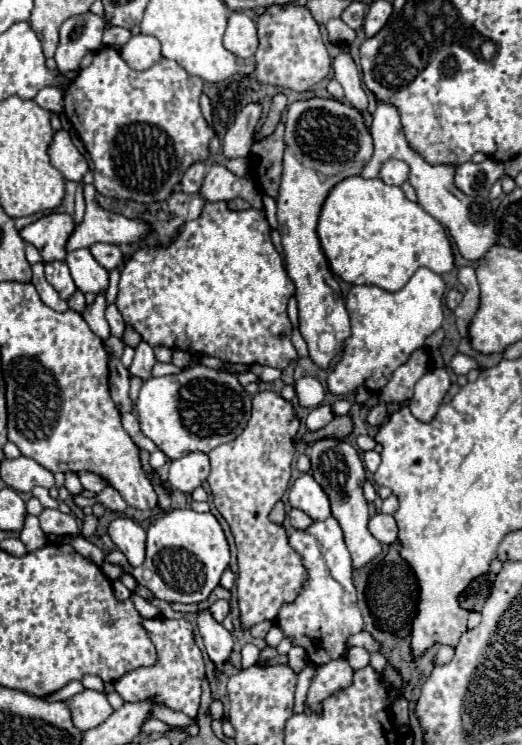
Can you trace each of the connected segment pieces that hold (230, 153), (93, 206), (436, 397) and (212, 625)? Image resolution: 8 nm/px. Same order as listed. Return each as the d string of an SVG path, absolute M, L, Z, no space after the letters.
M256 103L246 105L238 113L236 121L232 123L232 127L224 135L222 151L224 151L226 159L248 157L250 145L252 145L252 135L256 133L256 127L258 127L258 121L260 121L260 113L262 113L262 107L256 105Z
M84 184L84 199L86 199L86 213L82 223L76 225L72 231L66 251L76 251L82 247L90 247L94 243L134 243L142 235L146 235L148 225L142 221L126 219L124 215L116 215L106 211L96 201L96 189L93 184Z
M444 367L434 369L432 373L426 373L416 383L414 395L408 401L410 403L408 407L410 407L412 415L420 421L430 421L436 415L438 405L442 403L448 389L450 389L450 375Z
M202 611L198 617L198 631L204 639L204 647L206 653L210 657L210 661L216 665L216 675L222 673L224 663L228 661L230 653L232 653L232 635L212 619L210 611Z

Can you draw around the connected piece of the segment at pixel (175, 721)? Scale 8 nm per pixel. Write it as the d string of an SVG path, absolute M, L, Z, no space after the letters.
M154 705L152 715L154 715L154 717L158 717L160 721L164 721L164 723L172 725L172 727L186 727L188 723L194 723L194 719L192 719L192 717L188 717L188 715L180 713L180 711L172 711L172 709L164 707L164 705L162 705L162 707L156 707L156 705Z

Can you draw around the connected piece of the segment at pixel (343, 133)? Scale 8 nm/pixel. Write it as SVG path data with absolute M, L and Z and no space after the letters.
M306 99L306 101L294 101L288 105L286 111L286 133L284 133L284 173L278 193L278 231L282 235L282 247L284 247L284 259L286 259L286 271L288 277L296 285L296 299L298 299L298 319L300 319L300 333L304 341L308 343L310 359L320 367L328 369L330 361L342 351L344 341L350 337L350 317L344 307L344 299L340 293L340 285L334 277L334 273L328 267L328 261L322 253L318 235L316 235L316 223L320 215L320 207L328 195L328 191L342 179L350 175L360 175L364 165L372 157L372 135L364 123L364 115L356 111L352 105L344 105L336 99Z

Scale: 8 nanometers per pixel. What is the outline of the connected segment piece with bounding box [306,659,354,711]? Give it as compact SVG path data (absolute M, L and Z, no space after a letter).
M336 659L330 661L322 667L318 667L316 677L312 679L312 685L308 689L306 703L310 705L312 711L320 711L320 701L332 695L338 689L344 689L352 683L352 667L348 665L346 659Z

